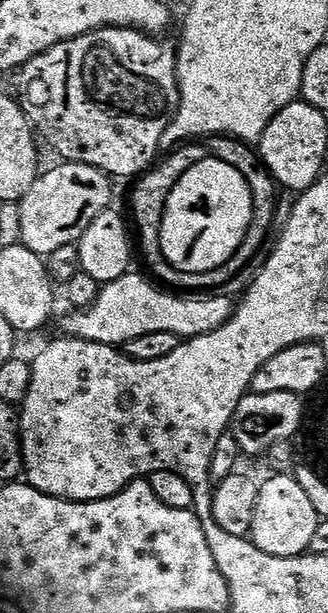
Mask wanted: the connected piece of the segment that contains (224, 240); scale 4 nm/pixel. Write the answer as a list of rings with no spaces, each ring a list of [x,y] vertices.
[[[212,159],[191,164],[188,174],[176,182],[176,190],[168,194],[160,230],[164,258],[176,271],[192,276],[217,273],[246,244],[253,217],[254,195],[236,166]]]

